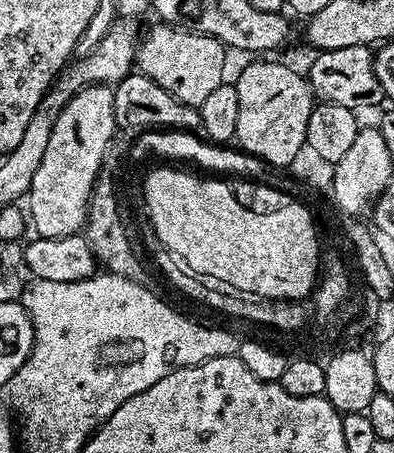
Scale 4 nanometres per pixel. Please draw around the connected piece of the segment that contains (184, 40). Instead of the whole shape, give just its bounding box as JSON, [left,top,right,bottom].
[137,24,228,107]

